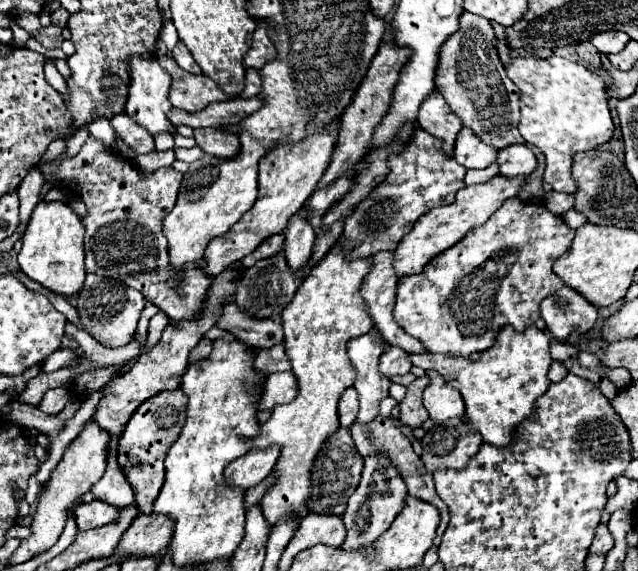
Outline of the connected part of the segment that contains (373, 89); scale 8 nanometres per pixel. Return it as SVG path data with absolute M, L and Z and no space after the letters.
M387 42L387 44L379 46L379 52L375 54L365 78L361 80L361 86L359 86L353 102L343 112L339 140L337 140L335 152L331 156L331 164L327 168L327 172L323 174L319 186L325 184L325 182L333 182L333 178L337 178L345 170L349 170L349 166L353 166L361 158L361 154L365 154L365 150L369 146L369 140L371 140L371 134L373 134L373 128L377 126L377 122L381 120L385 110L389 108L391 92L393 92L393 86L397 82L397 74L401 70L401 66L407 62L407 58L409 58L409 50L397 48L397 46L393 46L393 42Z

